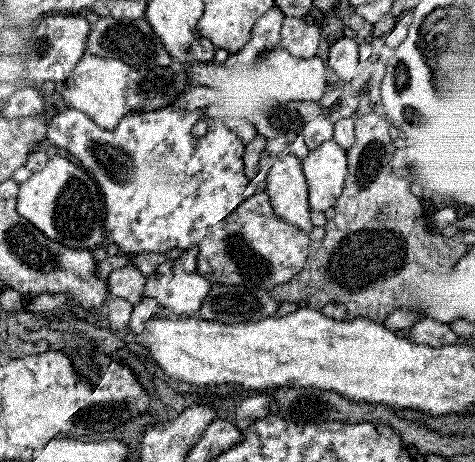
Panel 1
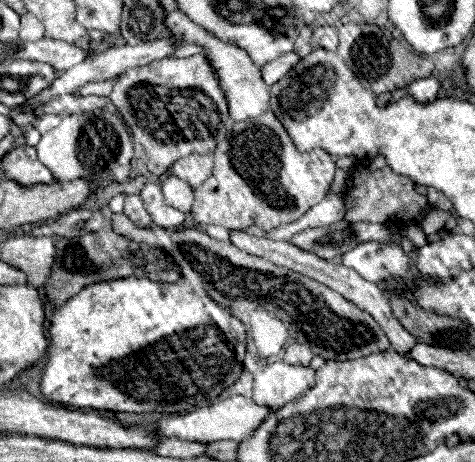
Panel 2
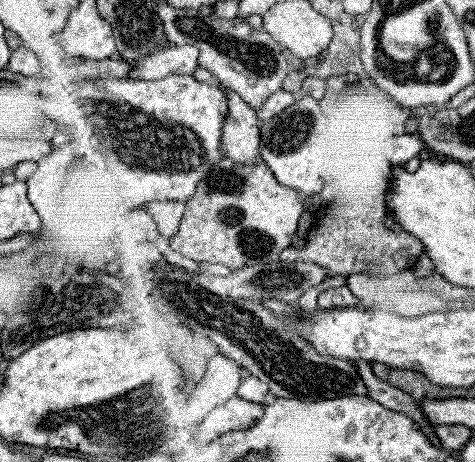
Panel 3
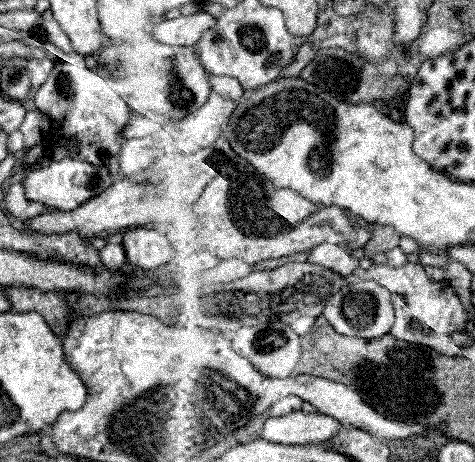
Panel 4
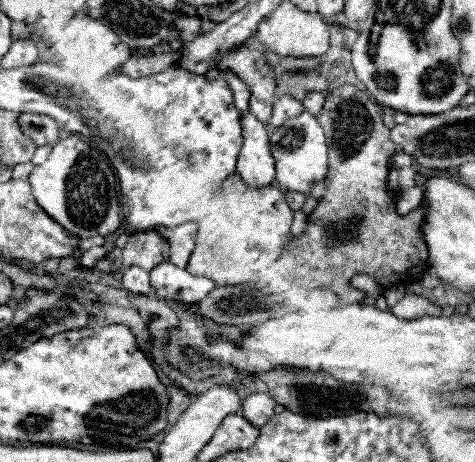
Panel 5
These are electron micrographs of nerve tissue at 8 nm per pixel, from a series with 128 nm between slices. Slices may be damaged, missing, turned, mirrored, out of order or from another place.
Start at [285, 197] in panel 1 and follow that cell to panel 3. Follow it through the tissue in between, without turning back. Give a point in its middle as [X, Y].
[240, 133]

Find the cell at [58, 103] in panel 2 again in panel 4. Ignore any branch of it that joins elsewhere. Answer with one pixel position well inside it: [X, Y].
[139, 154]

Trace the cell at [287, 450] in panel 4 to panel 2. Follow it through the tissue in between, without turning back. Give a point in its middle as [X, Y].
[233, 419]

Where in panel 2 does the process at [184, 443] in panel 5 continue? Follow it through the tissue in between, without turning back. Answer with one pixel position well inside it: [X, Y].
[271, 334]

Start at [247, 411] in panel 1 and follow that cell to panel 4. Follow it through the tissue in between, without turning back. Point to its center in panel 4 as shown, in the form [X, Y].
[285, 406]

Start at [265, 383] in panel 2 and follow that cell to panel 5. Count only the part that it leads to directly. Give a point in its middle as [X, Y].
[235, 434]

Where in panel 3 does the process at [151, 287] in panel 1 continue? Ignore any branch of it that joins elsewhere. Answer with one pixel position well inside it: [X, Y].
[168, 215]

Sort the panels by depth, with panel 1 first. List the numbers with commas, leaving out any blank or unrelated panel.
1, 5, 3, 2, 4

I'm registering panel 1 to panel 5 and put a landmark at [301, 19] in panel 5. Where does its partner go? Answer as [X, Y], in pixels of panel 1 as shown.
[307, 67]

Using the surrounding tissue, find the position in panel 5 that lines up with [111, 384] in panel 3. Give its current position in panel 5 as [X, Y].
[113, 381]

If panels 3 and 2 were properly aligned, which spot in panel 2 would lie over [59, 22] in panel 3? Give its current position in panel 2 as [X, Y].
[74, 0]

